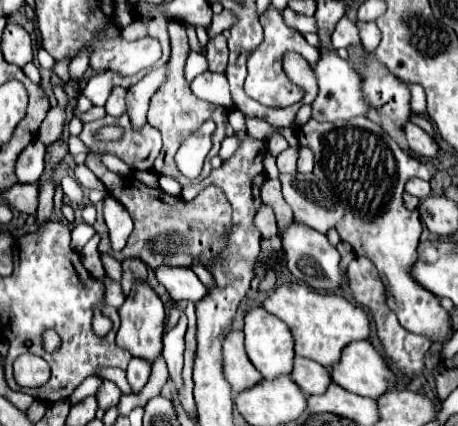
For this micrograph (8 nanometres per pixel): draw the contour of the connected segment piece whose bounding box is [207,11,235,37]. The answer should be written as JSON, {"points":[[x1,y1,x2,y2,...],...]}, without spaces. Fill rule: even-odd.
{"points":[[223,11,223,13,219,13,219,15,213,15,213,21,211,21,209,29,207,29,207,35,209,35,209,37,215,37,215,35,219,35,223,29,231,27,233,23,235,23,235,17,233,17,233,13,229,13,229,11]]}

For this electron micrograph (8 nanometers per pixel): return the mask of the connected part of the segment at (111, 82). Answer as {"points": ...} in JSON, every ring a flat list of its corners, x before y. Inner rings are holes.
{"points":[[145,71,133,75,133,77,121,77,117,73,99,73,99,75,93,75,85,87,85,95,95,103,95,105,105,105,107,101,107,95,111,93,113,87,123,87,123,89,129,89,131,85,135,85,141,77,145,75]]}

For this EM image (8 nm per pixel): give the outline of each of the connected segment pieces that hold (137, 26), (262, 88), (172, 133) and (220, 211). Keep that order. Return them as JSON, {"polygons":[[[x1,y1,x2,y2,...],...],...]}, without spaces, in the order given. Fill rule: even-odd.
{"polygons":[[[133,21,127,29,123,29,123,39,127,39,127,41,135,41,135,39,141,39,141,37,145,37,147,35,147,29,145,29,145,25,141,23,141,21]],[[267,7,267,11,261,15,261,25,265,29,265,39,263,43,249,55,249,61,247,61,247,81,245,81,245,93,253,99,257,99,259,103,263,105,271,105,271,107,287,107,287,105,293,105,297,103,301,97,303,97,303,89,299,89,297,85,293,85,287,75,283,73,283,67,281,67,281,59,283,59,283,53,287,51,297,51,301,53,311,65,317,63,319,59,319,49,311,47,305,37,287,27,285,21,283,21,283,15,279,9,275,7]],[[171,21,169,23,169,35,171,35,171,59,169,59,169,71,167,71,167,81,159,87,159,91,151,97,151,109,147,113,147,123,153,125,161,135,163,135,163,149,161,149,161,161,155,163,155,173,159,175,167,175,167,177,173,177,175,181,179,181,181,187,185,185,191,185,191,183,199,183,203,177,207,177,209,171,203,171,203,175,197,179,197,181,191,181,187,177,183,177,175,163,173,163,173,157,175,157,175,151,179,149,179,145,191,135,195,133,203,121,207,119,213,119,215,125,217,125,217,143,221,143,225,139,225,129,227,129,227,113,215,113,215,105,209,105,205,101,195,101,195,95,191,93,189,89,189,83,185,81,185,75,183,75,183,69,185,69,185,61,189,57,189,43,187,43,187,35,185,35,185,25,177,23,177,21]],[[93,153,87,155,85,165,105,185,107,193,115,197,129,211,133,225,135,225,127,245,121,251,113,251,109,243,109,235,101,235,101,241,99,241,101,253,109,253,117,261,123,261,127,257,137,257,151,269,157,269,159,265,189,267,189,269,195,265,209,267,221,259,227,247,227,233,231,233,231,211,233,209,217,187,209,185,193,201,183,201,181,197,171,197,159,189,143,185,133,175,121,177,109,171,103,165,103,161]]]}

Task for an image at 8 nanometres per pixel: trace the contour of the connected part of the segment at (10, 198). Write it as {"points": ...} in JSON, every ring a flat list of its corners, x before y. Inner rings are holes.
{"points":[[13,185,9,191,5,191,1,195,3,201,7,201,13,209,27,213,27,215,35,215,37,211,37,199,39,197,39,187,37,185]]}

